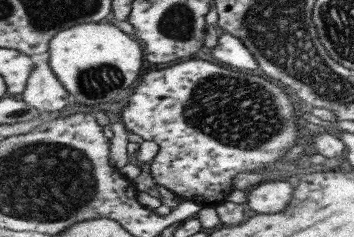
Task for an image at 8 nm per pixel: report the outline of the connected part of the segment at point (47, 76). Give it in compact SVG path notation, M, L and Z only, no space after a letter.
M50 60L35 66L31 78L28 79L27 90L22 94L22 100L40 109L40 112L58 112L74 103L72 94L52 70Z

